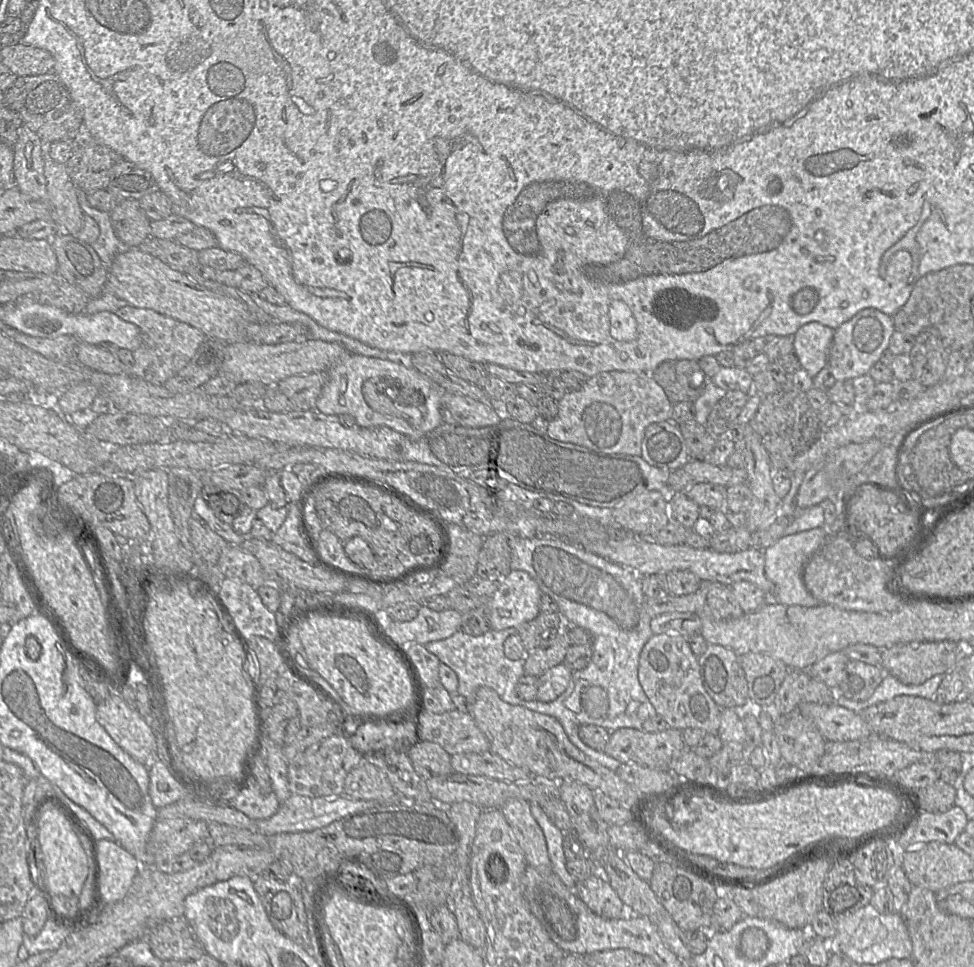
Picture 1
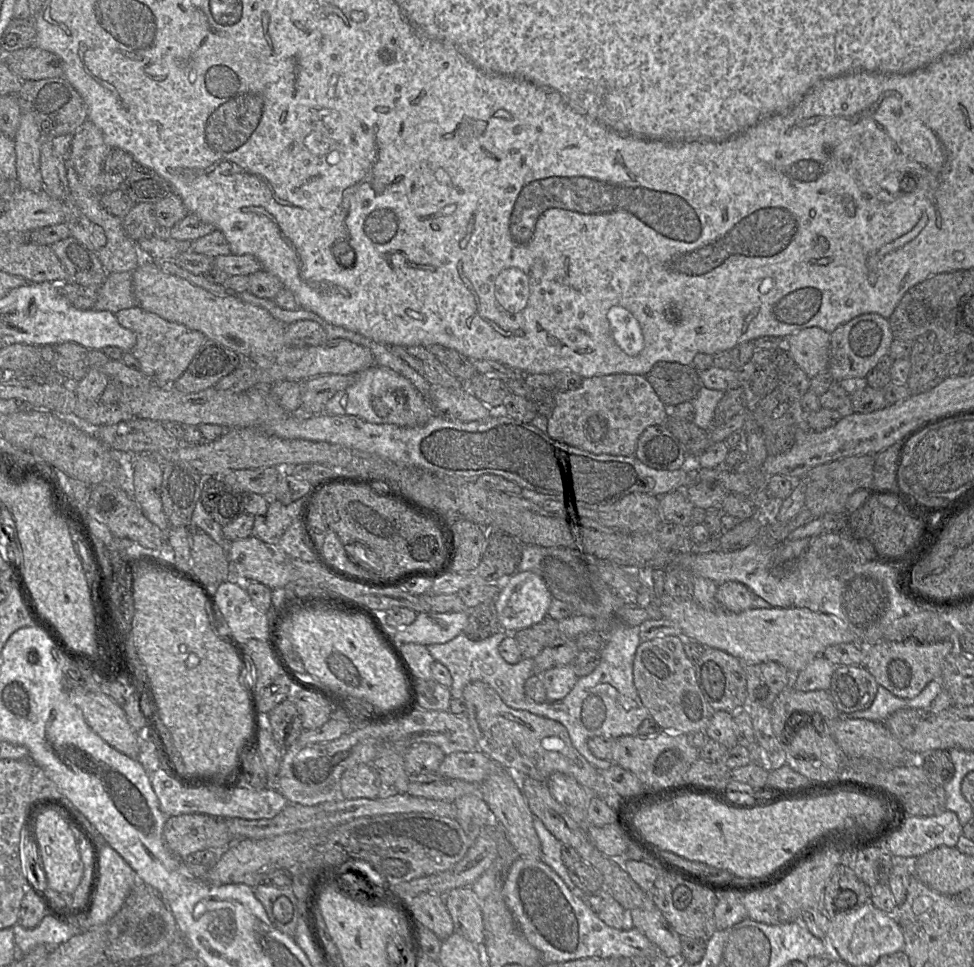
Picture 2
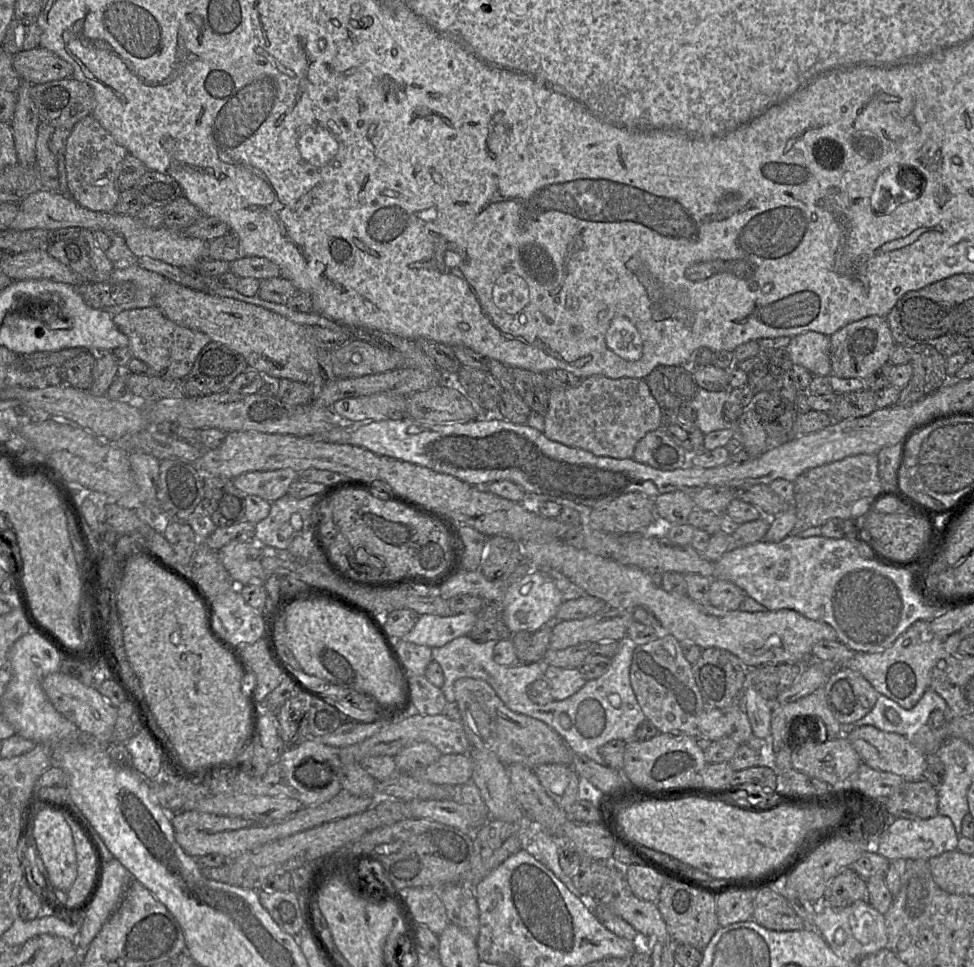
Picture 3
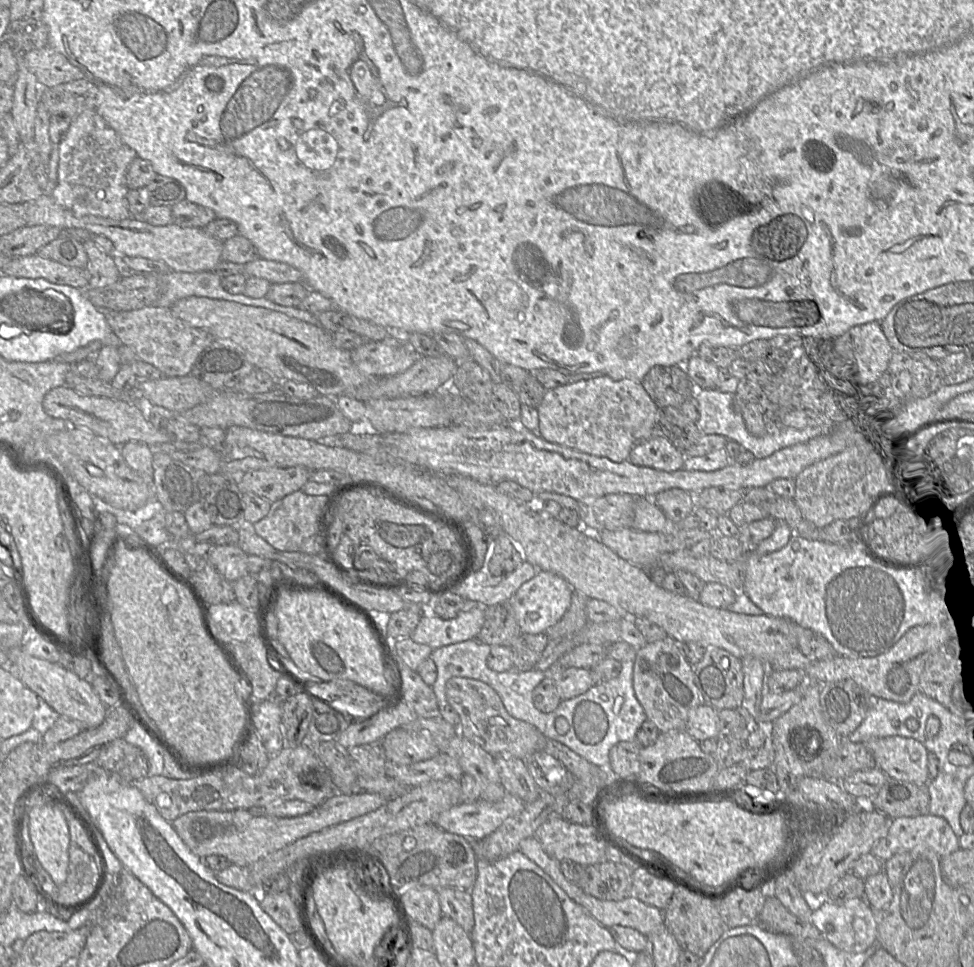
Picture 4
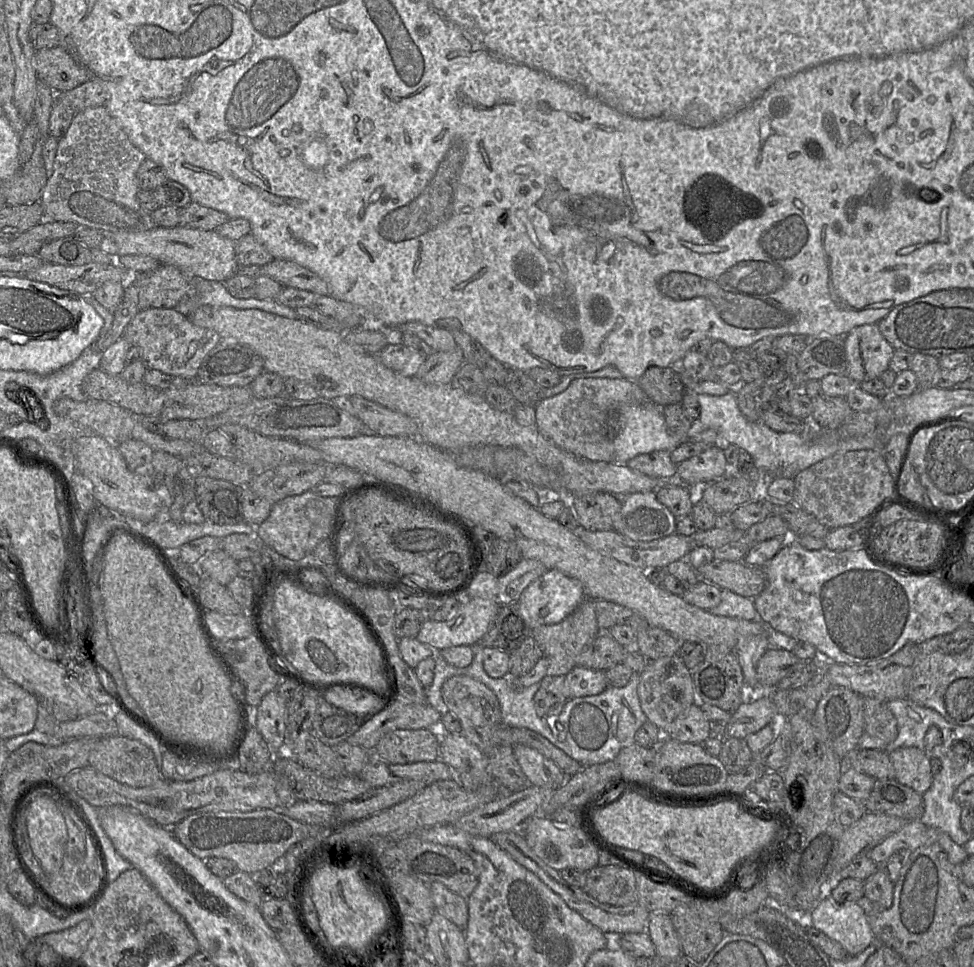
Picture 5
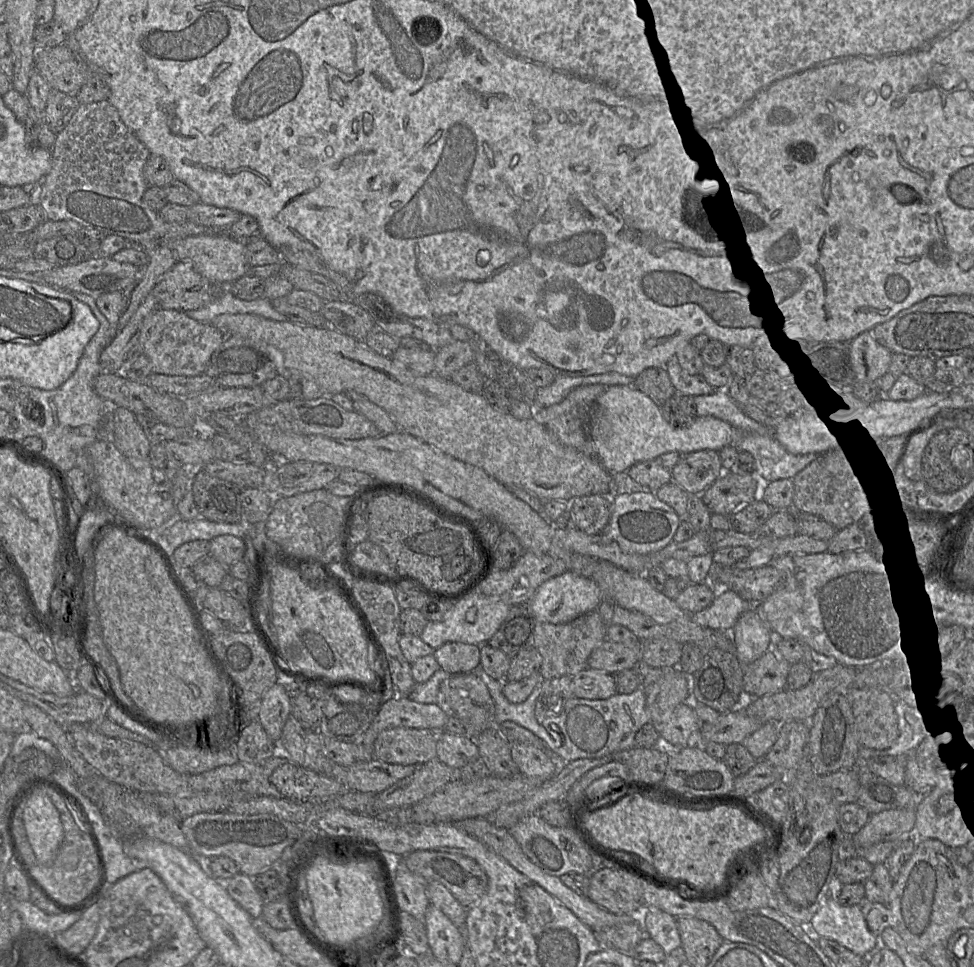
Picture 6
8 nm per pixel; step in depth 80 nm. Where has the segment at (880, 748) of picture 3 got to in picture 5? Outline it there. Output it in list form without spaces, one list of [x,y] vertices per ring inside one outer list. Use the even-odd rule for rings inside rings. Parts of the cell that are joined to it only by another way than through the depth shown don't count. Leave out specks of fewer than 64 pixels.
[[[903,747],[890,752],[888,756],[895,770],[895,778],[900,783],[922,795],[927,792],[934,779],[927,752],[916,747]]]

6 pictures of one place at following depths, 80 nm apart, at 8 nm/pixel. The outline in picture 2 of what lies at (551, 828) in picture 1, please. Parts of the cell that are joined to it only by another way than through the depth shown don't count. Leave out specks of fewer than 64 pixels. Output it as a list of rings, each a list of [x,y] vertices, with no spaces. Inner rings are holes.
[[[534,817],[533,825],[541,842],[541,860],[563,879],[572,892],[578,893],[578,887],[570,878],[569,870],[561,858],[563,844],[545,827],[540,819]]]

